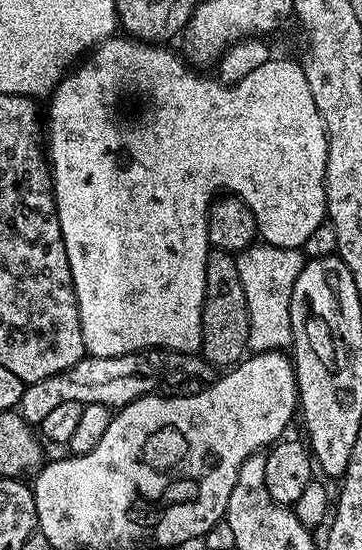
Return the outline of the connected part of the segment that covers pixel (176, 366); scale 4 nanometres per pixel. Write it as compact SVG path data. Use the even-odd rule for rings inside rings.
M171 347L140 349L138 353L126 353L116 357L93 357L84 355L73 367L49 379L24 388L17 406L17 412L33 427L42 426L45 415L49 415L60 403L81 403L82 405L105 405L112 411L118 411L124 405L133 403L142 397L178 397L196 392L197 385L208 380L210 368L201 357L186 357L183 353L174 353ZM187 374L193 377L197 385L187 381Z

